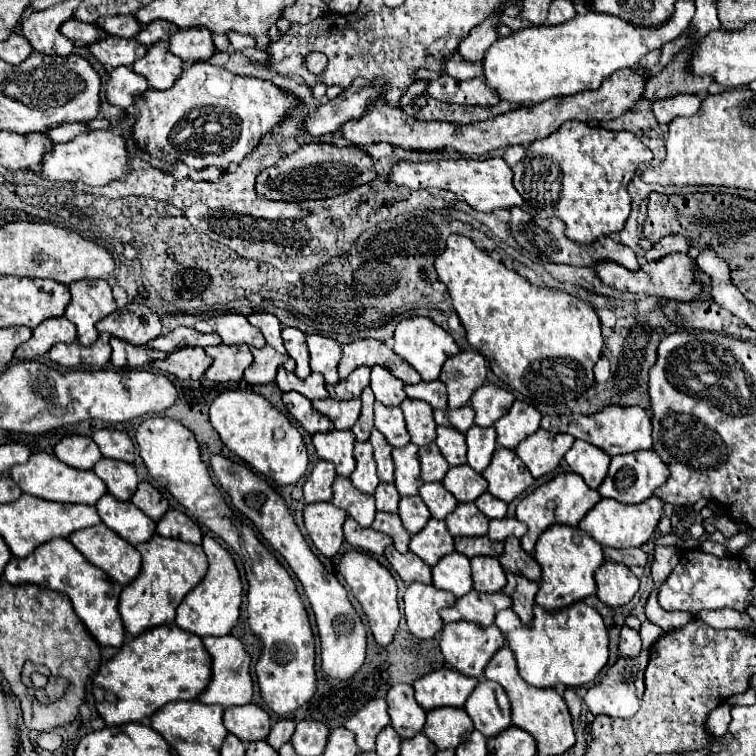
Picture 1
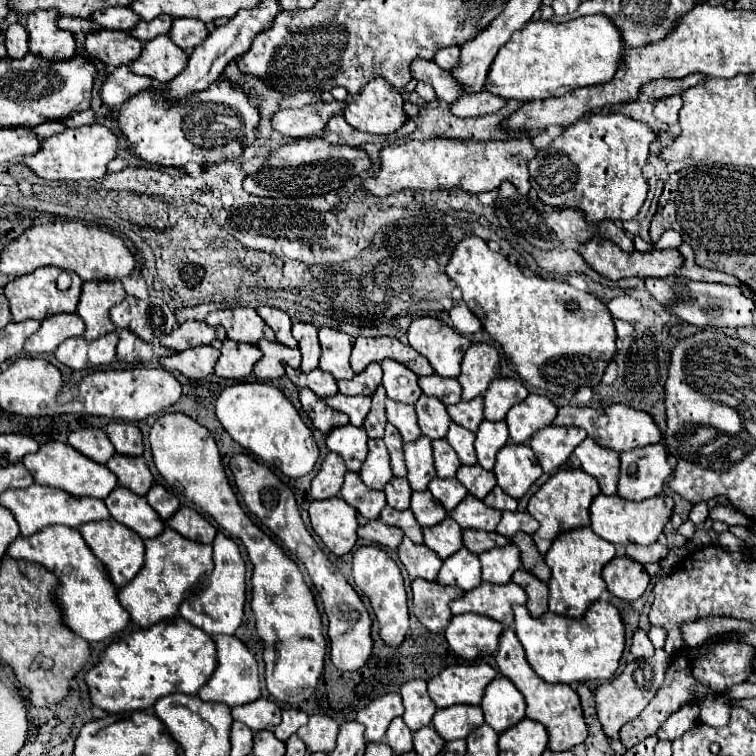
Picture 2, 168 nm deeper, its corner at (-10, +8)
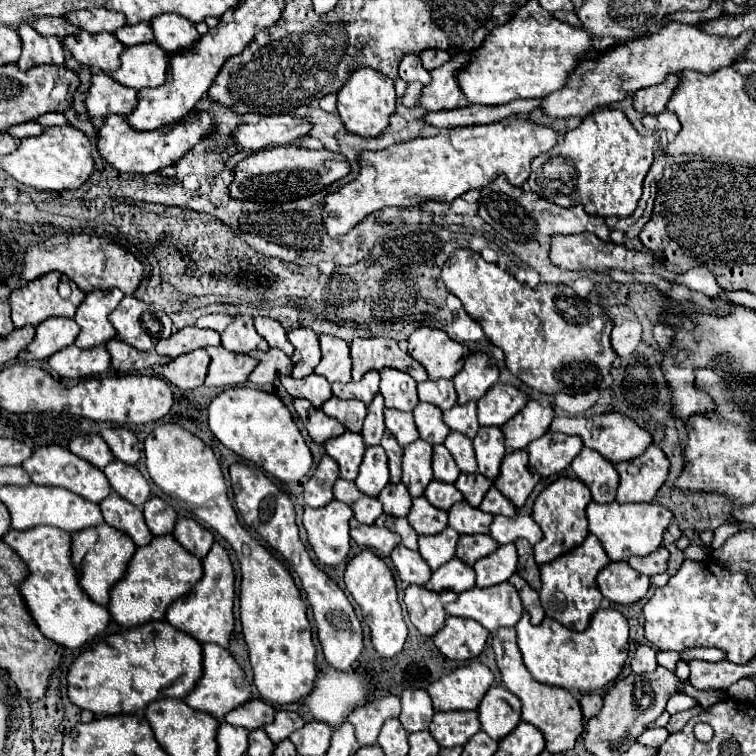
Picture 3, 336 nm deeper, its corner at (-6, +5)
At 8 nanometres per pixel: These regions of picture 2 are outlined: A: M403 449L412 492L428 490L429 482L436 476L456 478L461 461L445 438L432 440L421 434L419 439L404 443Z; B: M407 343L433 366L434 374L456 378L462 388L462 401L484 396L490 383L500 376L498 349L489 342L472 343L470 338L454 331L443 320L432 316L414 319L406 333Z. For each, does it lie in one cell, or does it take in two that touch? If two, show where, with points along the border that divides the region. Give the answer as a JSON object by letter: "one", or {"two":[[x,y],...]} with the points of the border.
{"A":{"two":[[432,440],[431,450],[436,475]]},"B":{"two":[[472,343],[464,352],[460,363],[460,372],[456,378]]}}

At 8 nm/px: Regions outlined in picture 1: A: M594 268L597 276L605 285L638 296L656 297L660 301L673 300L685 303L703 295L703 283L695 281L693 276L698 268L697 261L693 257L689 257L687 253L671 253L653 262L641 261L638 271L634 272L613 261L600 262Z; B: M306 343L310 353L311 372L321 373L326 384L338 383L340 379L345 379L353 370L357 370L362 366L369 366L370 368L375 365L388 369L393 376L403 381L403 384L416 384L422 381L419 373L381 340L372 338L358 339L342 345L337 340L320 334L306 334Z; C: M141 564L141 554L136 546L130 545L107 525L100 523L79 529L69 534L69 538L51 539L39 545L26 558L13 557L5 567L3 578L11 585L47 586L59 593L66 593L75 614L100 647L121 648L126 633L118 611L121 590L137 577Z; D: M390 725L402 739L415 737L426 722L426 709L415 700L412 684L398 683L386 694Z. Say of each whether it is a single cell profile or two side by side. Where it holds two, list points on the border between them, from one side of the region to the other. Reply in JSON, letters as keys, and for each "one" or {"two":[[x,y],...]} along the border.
{"A":"one","B":{"two":[[342,345],[341,355],[337,364],[337,373],[340,378]]},"C":{"two":[[68,538],[67,540],[90,563],[100,568],[111,579],[123,586]]},"D":"one"}

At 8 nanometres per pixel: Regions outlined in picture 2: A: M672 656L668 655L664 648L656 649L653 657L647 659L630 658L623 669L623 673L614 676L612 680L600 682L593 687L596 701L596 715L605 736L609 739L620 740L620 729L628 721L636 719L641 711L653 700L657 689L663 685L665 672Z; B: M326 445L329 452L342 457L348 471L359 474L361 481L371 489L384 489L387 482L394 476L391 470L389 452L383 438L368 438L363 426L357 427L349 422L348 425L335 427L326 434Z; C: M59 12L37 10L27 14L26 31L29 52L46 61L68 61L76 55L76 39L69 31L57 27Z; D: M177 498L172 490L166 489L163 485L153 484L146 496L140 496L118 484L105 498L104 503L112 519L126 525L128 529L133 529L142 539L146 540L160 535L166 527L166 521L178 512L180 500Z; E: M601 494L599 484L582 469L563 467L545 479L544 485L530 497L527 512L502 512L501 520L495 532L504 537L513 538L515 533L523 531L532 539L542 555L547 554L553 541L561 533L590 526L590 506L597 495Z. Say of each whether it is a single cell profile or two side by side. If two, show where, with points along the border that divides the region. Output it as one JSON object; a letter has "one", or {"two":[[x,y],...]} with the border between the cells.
{"A":"one","B":{"two":[[368,438],[367,454],[358,473]]},"C":"one","D":{"two":[[146,496],[148,504],[165,524]]},"E":{"two":[[527,512],[539,524],[532,535]]}}

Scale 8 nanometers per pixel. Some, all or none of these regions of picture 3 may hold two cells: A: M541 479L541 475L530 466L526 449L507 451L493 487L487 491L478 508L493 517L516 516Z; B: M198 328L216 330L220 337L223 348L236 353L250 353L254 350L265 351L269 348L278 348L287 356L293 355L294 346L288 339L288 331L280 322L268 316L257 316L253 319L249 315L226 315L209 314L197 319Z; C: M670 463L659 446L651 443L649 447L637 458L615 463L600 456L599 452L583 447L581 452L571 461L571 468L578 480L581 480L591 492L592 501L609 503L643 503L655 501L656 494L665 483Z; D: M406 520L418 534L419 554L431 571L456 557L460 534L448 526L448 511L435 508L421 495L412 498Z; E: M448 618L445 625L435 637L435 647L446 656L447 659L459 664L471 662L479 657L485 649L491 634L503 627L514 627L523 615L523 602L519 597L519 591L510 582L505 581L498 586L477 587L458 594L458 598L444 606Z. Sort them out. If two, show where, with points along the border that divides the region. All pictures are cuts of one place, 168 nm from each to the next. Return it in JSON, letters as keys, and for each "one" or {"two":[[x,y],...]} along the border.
{"A":{"two":[[494,484],[506,497],[518,508]]},"B":{"two":[[254,319],[253,324],[256,331],[270,347]]},"C":{"two":[[614,465],[619,479],[615,493],[616,500]]},"D":{"two":[[447,524],[437,533],[418,535]]},"E":{"two":[[448,616],[475,619],[491,633]]}}

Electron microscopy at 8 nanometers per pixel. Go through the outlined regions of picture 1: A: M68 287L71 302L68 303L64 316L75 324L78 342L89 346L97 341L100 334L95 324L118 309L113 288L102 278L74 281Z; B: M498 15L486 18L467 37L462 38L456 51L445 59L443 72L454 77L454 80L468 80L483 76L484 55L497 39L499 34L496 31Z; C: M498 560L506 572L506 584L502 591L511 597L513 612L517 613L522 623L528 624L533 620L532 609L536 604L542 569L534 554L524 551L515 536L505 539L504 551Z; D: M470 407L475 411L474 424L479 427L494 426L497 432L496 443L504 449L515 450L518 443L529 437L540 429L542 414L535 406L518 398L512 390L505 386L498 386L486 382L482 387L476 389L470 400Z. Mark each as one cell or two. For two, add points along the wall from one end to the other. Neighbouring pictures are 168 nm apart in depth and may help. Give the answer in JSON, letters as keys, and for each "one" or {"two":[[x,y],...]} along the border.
{"A":"one","B":{"two":[[456,51],[471,62],[482,60]]},"C":{"two":[[506,572],[516,572],[537,582]]},"D":{"two":[[518,398],[507,411],[494,425]]}}

